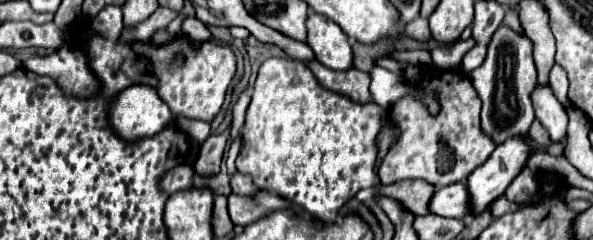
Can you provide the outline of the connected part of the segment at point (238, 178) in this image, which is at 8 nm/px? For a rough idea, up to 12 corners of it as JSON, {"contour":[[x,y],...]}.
{"contour":[[240,171],[232,175],[230,185],[238,195],[258,191],[252,177]]}

